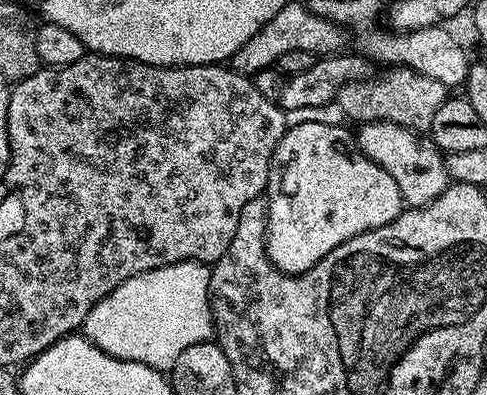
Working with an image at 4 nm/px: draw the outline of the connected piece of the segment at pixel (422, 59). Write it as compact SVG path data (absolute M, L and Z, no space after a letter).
M448 27L434 29L415 29L409 33L387 31L388 33L368 33L360 41L359 52L373 63L384 67L403 67L418 71L429 79L438 79L438 83L449 87L463 86L468 77L470 58L464 45L448 30Z

